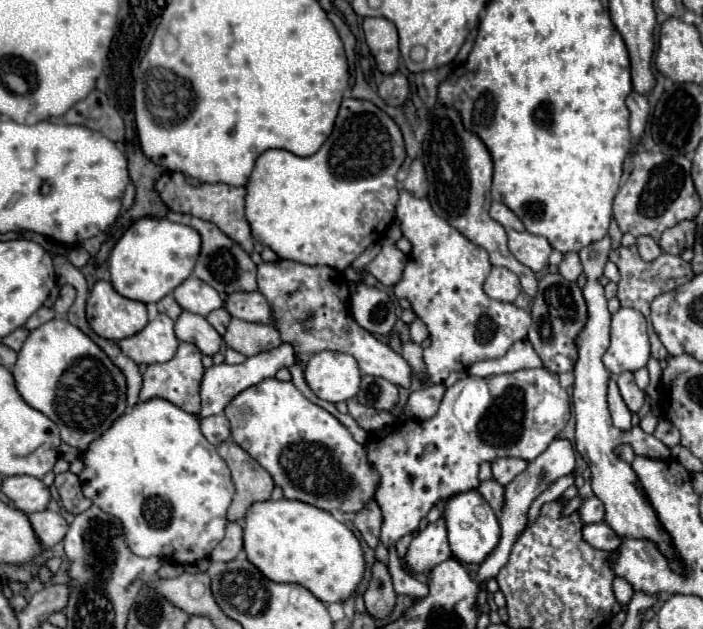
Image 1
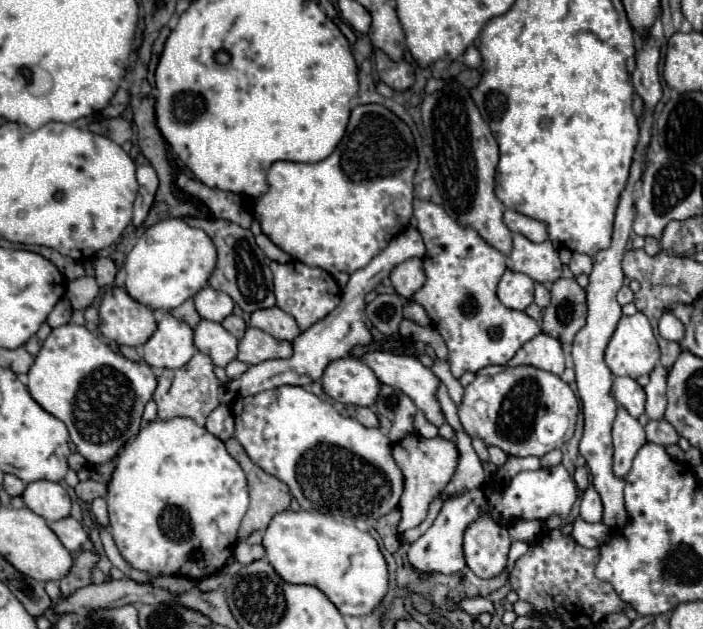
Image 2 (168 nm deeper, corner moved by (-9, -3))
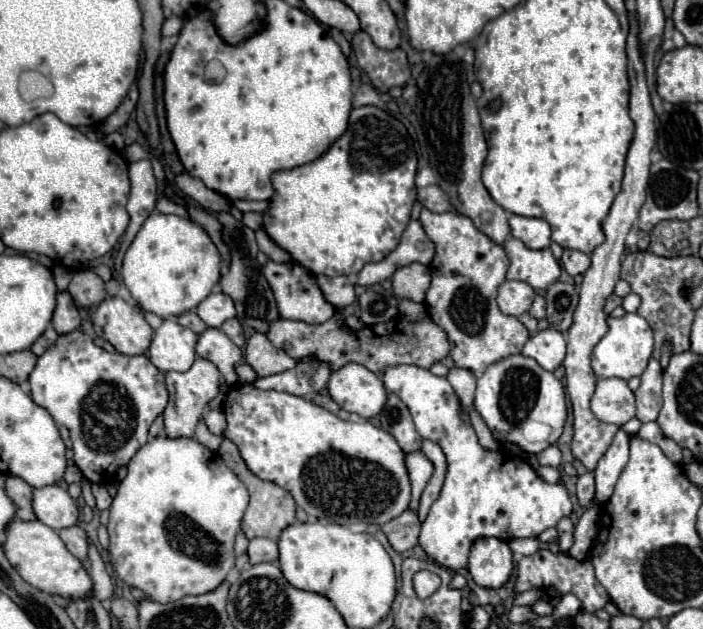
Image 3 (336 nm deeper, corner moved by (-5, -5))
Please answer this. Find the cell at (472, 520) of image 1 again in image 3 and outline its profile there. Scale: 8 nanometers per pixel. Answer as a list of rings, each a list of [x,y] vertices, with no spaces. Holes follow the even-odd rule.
[[[481,538],[469,552],[469,574],[483,588],[499,588],[513,572],[513,554],[505,540]]]

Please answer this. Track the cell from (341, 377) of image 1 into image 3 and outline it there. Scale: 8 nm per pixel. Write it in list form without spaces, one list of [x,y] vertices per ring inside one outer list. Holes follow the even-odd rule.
[[[355,362],[333,370],[327,390],[343,410],[363,418],[377,416],[387,402],[387,392],[379,376]]]

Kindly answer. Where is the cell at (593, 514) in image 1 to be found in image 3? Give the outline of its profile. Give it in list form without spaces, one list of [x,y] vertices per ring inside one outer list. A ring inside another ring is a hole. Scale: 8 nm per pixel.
[[[585,472],[577,480],[577,500],[583,508],[591,508],[593,496],[595,496],[595,478],[591,472]]]

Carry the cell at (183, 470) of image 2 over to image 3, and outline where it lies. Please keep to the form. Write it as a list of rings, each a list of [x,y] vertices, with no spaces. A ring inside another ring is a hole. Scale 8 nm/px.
[[[155,436],[151,438],[127,464],[127,476],[123,478],[123,482],[119,484],[117,488],[117,494],[113,498],[113,504],[109,508],[109,524],[107,524],[107,530],[109,530],[109,538],[111,538],[111,546],[109,546],[109,552],[111,552],[111,560],[113,560],[113,568],[117,572],[117,576],[127,584],[127,586],[133,586],[133,588],[139,588],[143,590],[151,600],[155,602],[173,602],[173,600],[179,600],[183,596],[189,596],[189,594],[205,594],[209,590],[215,590],[225,578],[227,574],[231,572],[231,568],[235,566],[235,552],[233,552],[233,544],[235,544],[235,536],[239,532],[239,524],[241,524],[241,518],[245,514],[245,508],[249,504],[249,492],[247,488],[241,484],[241,480],[237,478],[237,474],[233,470],[229,470],[225,466],[225,462],[221,460],[221,456],[213,450],[209,450],[207,446],[203,446],[199,440],[195,438],[169,438],[169,436]]]

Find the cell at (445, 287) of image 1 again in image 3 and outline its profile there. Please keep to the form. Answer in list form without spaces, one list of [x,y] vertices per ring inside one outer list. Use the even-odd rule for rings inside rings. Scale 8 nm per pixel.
[[[423,208],[419,222],[435,244],[435,256],[429,264],[431,286],[425,294],[427,314],[453,342],[451,358],[455,366],[467,368],[479,378],[497,360],[521,354],[521,348],[529,338],[527,328],[519,318],[505,316],[495,302],[497,288],[503,284],[509,268],[507,254],[479,232],[469,218],[457,212],[435,214]]]

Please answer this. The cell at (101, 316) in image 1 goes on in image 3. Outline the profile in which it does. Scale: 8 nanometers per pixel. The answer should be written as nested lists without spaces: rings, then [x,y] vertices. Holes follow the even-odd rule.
[[[105,298],[93,314],[95,334],[115,346],[121,354],[145,354],[151,344],[153,328],[145,316],[121,298]]]

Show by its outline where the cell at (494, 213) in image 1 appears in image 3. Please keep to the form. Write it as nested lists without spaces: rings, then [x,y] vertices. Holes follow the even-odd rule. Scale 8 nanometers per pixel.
[[[511,214],[509,226],[511,226],[511,234],[517,240],[521,240],[527,248],[541,250],[551,244],[551,228],[541,218],[527,218],[527,216]]]

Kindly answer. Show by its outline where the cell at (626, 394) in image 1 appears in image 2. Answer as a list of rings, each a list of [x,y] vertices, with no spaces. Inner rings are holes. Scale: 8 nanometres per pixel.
[[[617,376],[613,380],[613,386],[611,386],[611,396],[633,418],[639,418],[645,412],[645,392],[643,392],[643,388],[633,378]]]

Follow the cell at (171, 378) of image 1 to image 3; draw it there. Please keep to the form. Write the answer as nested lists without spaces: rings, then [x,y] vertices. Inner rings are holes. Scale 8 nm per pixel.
[[[197,358],[193,366],[187,372],[165,372],[165,382],[167,382],[167,392],[169,392],[169,404],[163,412],[165,420],[165,436],[193,436],[197,424],[203,418],[203,412],[207,404],[217,396],[219,384],[221,384],[221,374],[217,366],[205,358]]]

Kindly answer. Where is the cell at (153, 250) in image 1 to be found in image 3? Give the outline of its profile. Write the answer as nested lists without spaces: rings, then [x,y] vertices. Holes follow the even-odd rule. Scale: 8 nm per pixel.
[[[153,214],[145,220],[133,244],[125,252],[121,276],[133,300],[145,312],[169,318],[193,310],[209,296],[221,276],[221,258],[207,232],[195,222],[173,214]]]

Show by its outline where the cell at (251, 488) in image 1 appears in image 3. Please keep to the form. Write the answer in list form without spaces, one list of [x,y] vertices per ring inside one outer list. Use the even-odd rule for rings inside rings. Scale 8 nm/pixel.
[[[223,438],[221,446],[219,446],[219,456],[225,460],[225,464],[239,476],[239,480],[245,484],[245,488],[249,490],[249,496],[251,496],[251,502],[249,502],[249,508],[243,516],[243,522],[241,522],[241,532],[245,534],[247,540],[251,538],[257,538],[257,536],[263,536],[263,538],[271,538],[271,540],[277,540],[281,530],[289,524],[295,522],[295,500],[289,492],[285,492],[285,488],[273,484],[273,482],[267,482],[267,480],[261,480],[257,478],[249,468],[247,464],[243,462],[237,446]]]

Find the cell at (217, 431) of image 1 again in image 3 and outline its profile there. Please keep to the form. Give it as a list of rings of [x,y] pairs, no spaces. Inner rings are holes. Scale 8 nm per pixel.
[[[213,408],[213,410],[209,410],[209,412],[203,416],[203,422],[207,424],[209,432],[213,432],[213,434],[217,434],[217,436],[221,436],[221,434],[225,432],[225,428],[227,428],[225,414],[223,414],[221,408]]]

